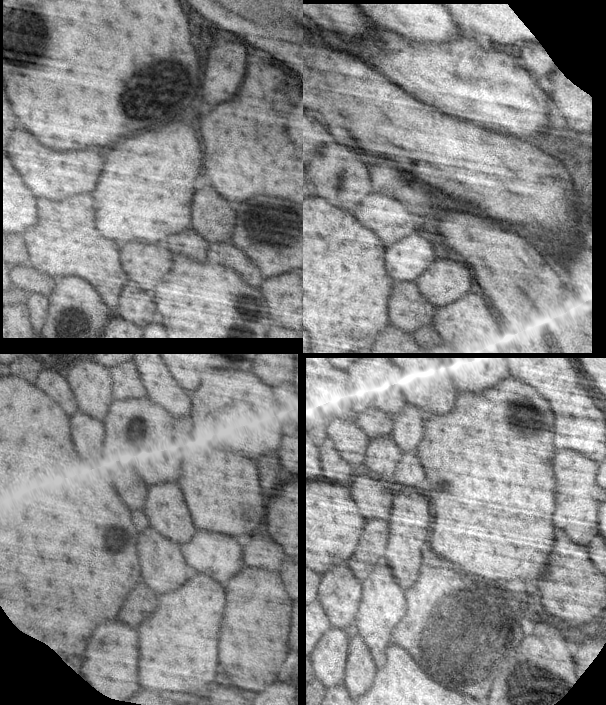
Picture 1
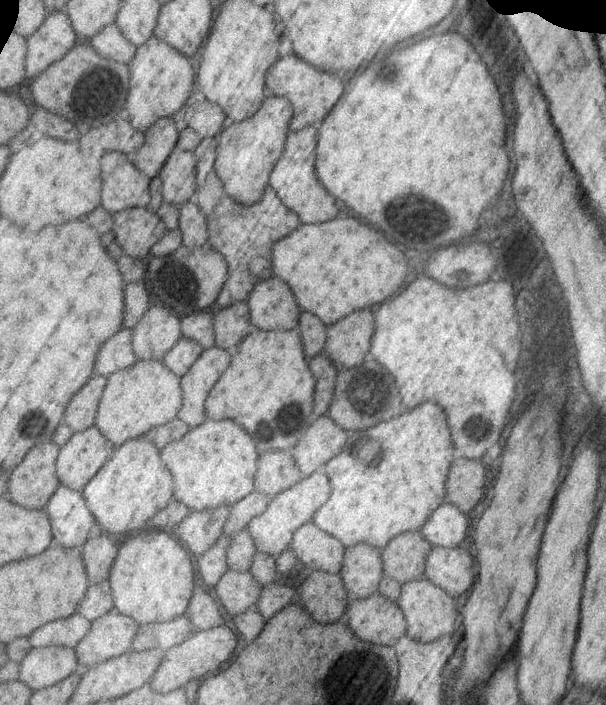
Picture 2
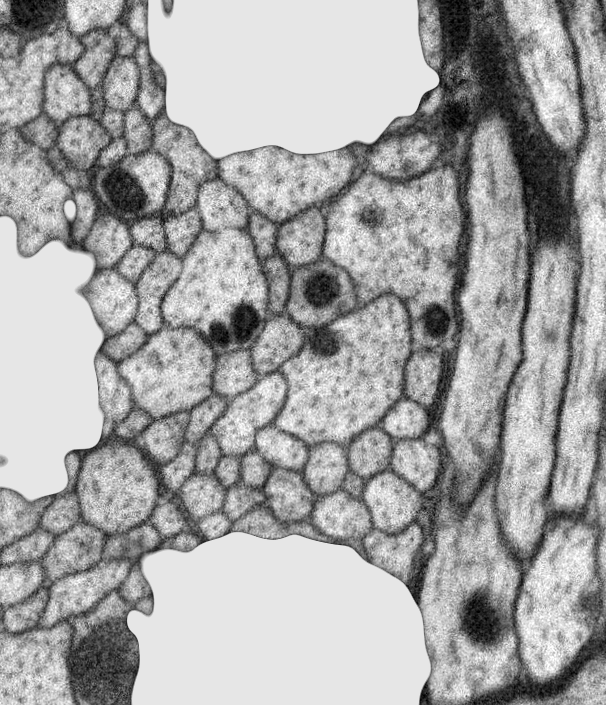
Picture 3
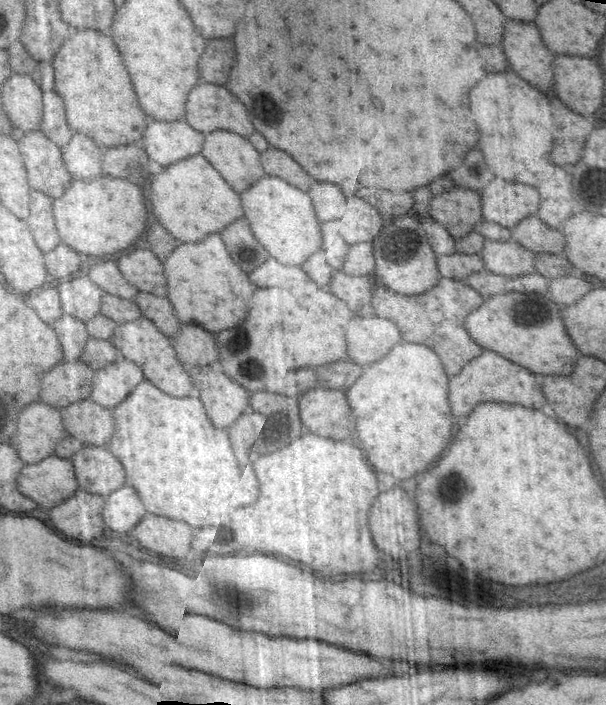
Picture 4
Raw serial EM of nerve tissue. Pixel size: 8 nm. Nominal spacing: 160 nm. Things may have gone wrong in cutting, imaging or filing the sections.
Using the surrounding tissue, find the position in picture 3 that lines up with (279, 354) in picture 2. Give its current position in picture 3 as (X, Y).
(236, 252)

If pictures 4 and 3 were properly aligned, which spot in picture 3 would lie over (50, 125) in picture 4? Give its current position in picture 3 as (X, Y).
(32, 558)

